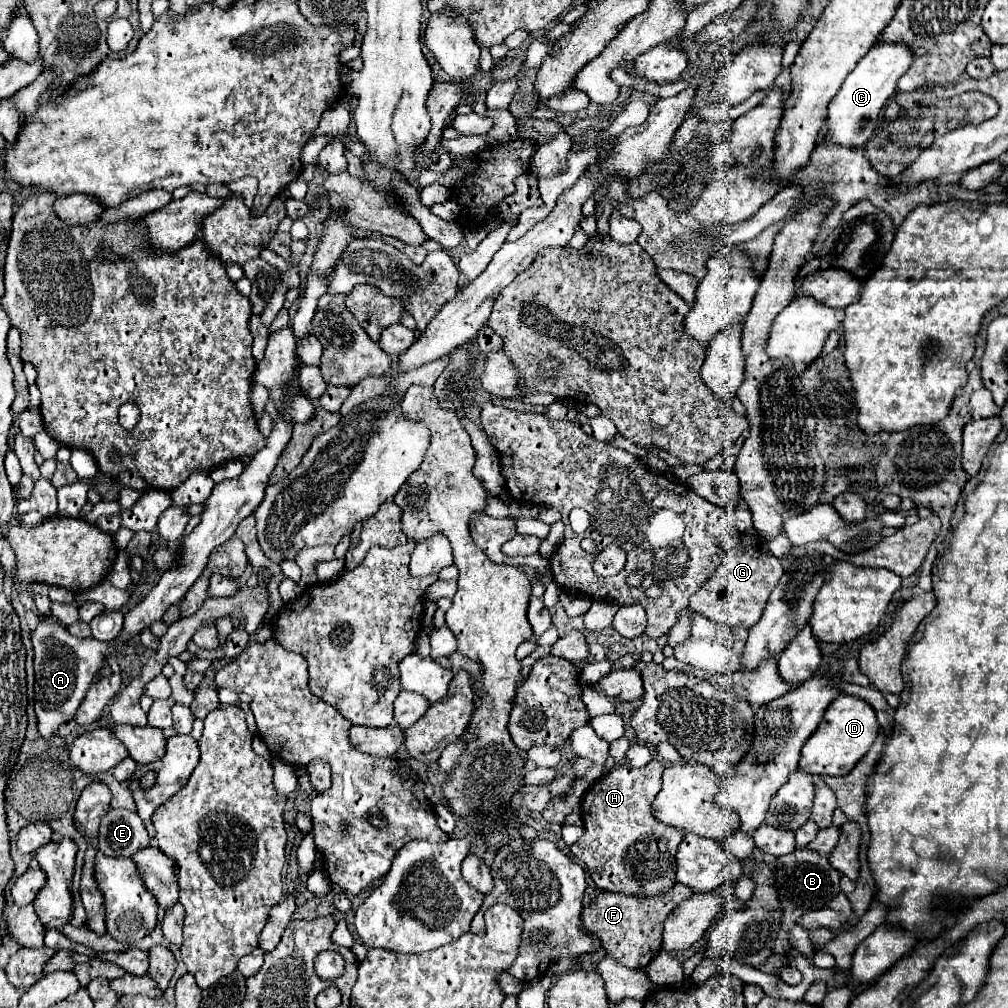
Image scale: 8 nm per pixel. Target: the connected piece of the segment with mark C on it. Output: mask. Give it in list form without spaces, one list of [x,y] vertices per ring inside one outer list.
[[[877,41],[867,55],[857,63],[857,67],[847,75],[839,93],[829,103],[829,119],[825,135],[843,147],[863,147],[875,133],[879,115],[889,101],[889,97],[897,91],[899,77],[911,67],[913,51],[905,43],[887,43]]]

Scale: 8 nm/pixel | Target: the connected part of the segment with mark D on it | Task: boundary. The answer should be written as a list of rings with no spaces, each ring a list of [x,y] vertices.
[[[839,695],[823,715],[817,731],[807,739],[801,749],[799,767],[811,775],[847,775],[855,763],[869,751],[879,735],[879,723],[875,711],[863,699],[851,695]]]

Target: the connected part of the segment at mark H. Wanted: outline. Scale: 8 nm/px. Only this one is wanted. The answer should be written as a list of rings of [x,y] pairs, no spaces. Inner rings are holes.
[[[649,761],[641,769],[617,767],[597,779],[581,803],[583,835],[569,849],[591,873],[599,891],[623,895],[655,897],[675,885],[675,855],[685,831],[659,823],[653,817],[651,803],[661,789],[661,761]]]

